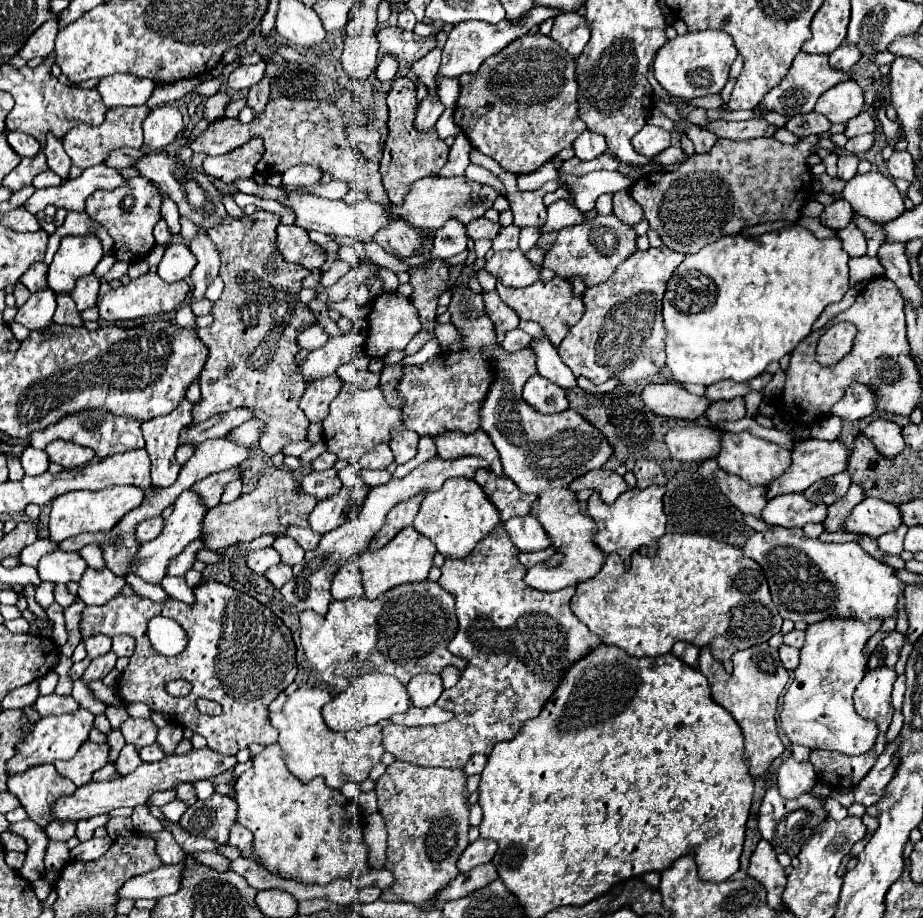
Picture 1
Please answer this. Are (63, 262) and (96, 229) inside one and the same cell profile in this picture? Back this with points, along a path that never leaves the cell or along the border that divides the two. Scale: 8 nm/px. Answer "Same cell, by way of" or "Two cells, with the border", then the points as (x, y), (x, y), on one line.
Two cells, with the border (48, 265), (51, 265), (61, 240), (64, 240), (67, 236), (96, 236), (96, 239), (101, 241), (104, 255)

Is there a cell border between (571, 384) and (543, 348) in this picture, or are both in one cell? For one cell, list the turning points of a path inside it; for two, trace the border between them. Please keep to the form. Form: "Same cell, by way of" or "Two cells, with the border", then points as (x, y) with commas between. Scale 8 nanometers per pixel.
Same cell, by way of (558, 366)

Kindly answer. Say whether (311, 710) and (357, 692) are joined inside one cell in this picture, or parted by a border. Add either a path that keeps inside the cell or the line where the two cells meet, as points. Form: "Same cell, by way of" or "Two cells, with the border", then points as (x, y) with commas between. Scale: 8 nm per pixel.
Two cells, with the border (333, 696), (332, 700), (325, 704), (322, 709), (323, 720), (331, 730), (335, 732), (357, 731), (361, 730), (361, 728), (380, 724)

